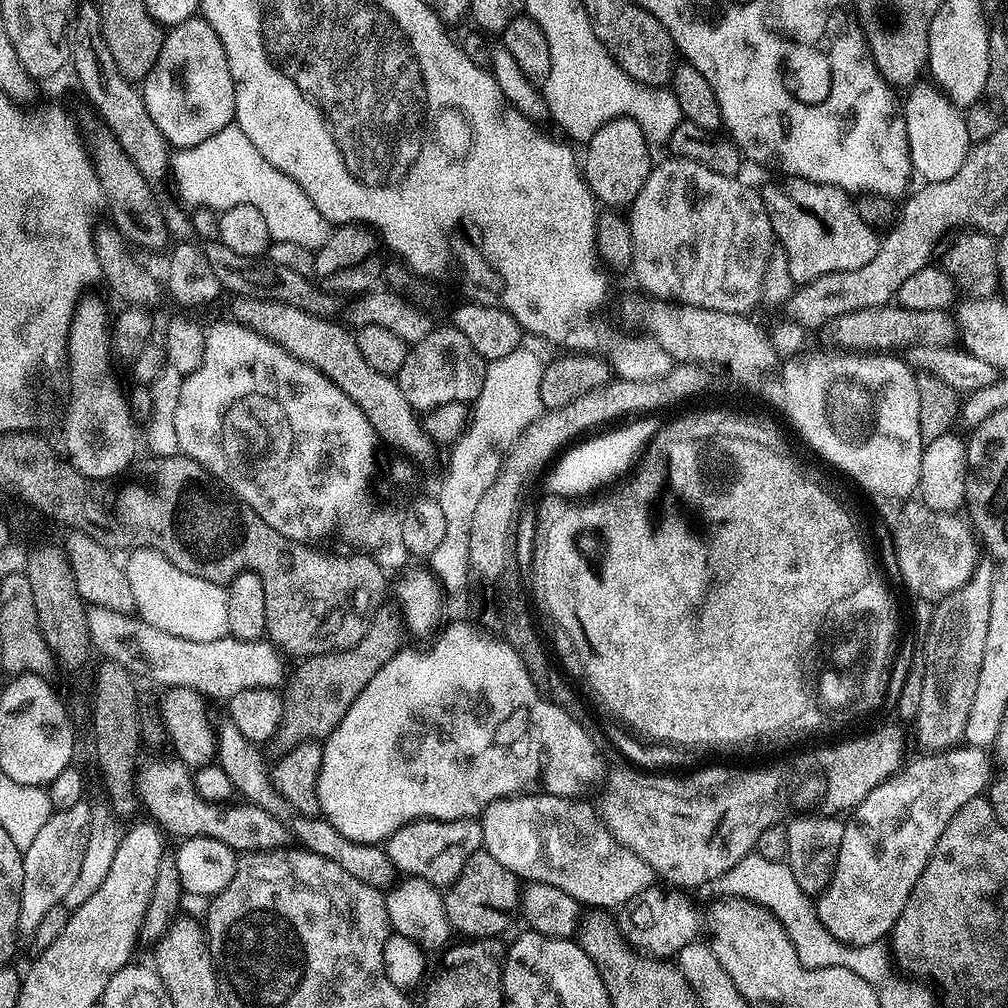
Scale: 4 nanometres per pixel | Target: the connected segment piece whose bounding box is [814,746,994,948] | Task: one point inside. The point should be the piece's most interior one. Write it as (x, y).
(888, 839)

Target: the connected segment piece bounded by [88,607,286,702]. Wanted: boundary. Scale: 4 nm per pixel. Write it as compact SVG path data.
M94 607L88 608L88 629L92 647L97 653L101 652L99 655L103 659L118 662L118 666L122 666L127 672L132 673L133 677L139 678L141 681L143 681L142 679L153 680L154 683L161 684L161 689L164 690L189 688L209 701L227 702L230 698L234 698L234 694L242 694L244 690L254 690L255 688L276 690L281 687L280 683L282 683L281 685L285 683L285 653L264 638L240 640L238 637L227 635L210 642L194 642L190 638L178 638L178 634L166 634L166 630L158 630L158 626L150 626L150 622L146 622L139 614Z

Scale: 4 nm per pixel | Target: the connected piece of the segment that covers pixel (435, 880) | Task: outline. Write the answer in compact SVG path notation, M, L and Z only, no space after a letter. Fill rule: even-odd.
M479 819L415 820L399 828L386 842L386 851L393 869L405 877L417 876L428 880L435 888L447 890L462 874L462 866L470 862L475 852L484 846Z

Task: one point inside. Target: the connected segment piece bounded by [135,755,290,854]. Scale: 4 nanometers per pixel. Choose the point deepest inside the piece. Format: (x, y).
(165, 787)

